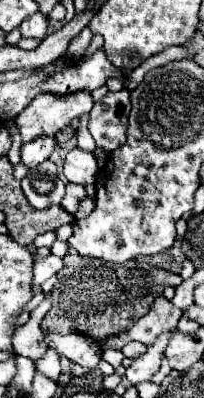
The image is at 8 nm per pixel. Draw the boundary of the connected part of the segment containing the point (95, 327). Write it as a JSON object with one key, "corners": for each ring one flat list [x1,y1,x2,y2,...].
{"corners":[[175,242,175,246,163,252,159,264,155,264,153,260,155,256,149,258,153,266,139,260,129,260,127,264,117,266,113,262,87,258,87,256,77,254,75,250,69,250,67,256,63,258,65,268,57,274,61,280,57,280,51,292,53,306,43,318,41,328,57,332,57,334,73,334,73,332,85,334,95,340,105,340,117,332,127,332,141,316,149,312,155,296,161,296,167,286,179,286,183,282,181,276,177,276,181,270,175,268,175,260,177,264,183,264,185,260,185,254,179,242]]}

